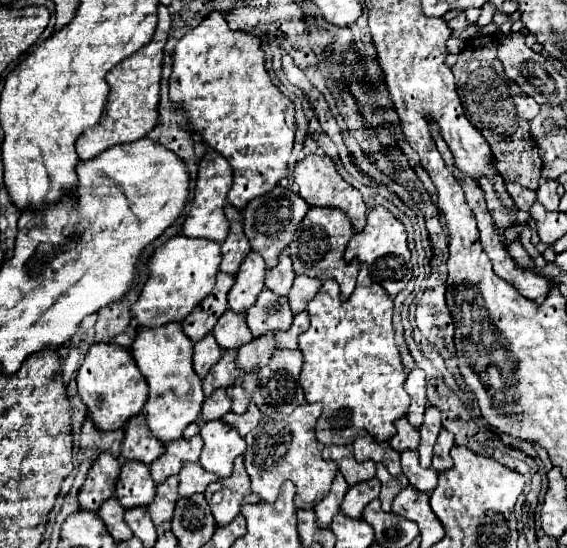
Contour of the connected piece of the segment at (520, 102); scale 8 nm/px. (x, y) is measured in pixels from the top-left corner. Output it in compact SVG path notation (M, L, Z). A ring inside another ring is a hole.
M479 36L467 42L457 64L453 66L457 90L467 118L491 146L499 172L511 182L517 182L529 190L537 190L543 160L539 158L539 148L529 134L529 122L539 112L539 104L531 96L523 94L511 78L507 78L503 64L499 64L499 58L495 56L495 44L497 40L493 36ZM503 108L507 108L507 116L503 116Z

